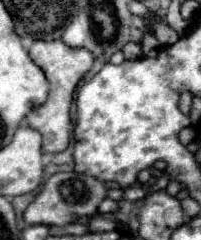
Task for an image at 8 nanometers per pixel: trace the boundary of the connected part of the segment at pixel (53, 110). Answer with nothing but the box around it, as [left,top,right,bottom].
[27,40,93,152]

